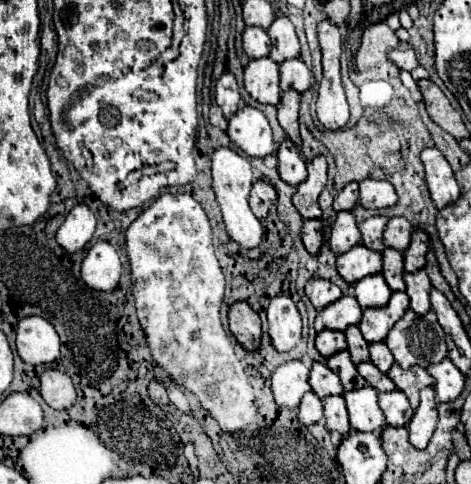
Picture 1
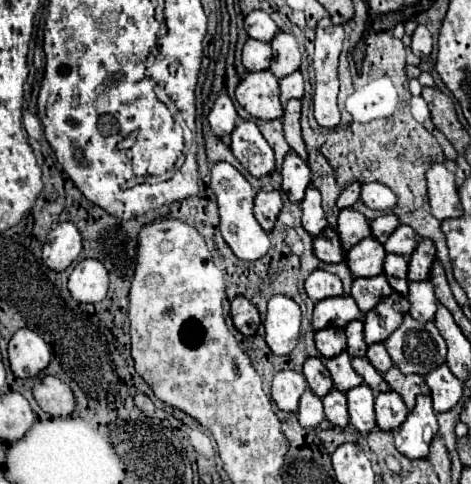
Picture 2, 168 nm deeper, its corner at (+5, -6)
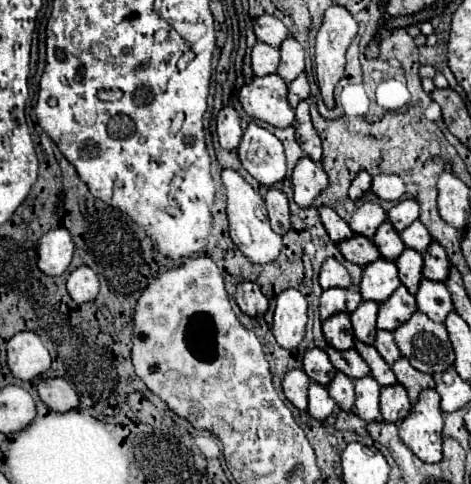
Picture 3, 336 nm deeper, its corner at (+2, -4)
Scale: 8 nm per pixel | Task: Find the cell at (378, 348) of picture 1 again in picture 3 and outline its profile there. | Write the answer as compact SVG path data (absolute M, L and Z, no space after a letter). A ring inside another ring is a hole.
M380 330L376 336L376 342L374 342L374 348L380 352L380 356L386 360L386 364L394 364L400 358L400 350L394 344L392 332Z

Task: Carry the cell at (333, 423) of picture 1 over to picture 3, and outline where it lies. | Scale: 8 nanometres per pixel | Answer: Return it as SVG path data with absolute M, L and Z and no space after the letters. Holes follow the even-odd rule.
M338 372L334 380L328 384L328 394L344 412L354 412L354 382Z

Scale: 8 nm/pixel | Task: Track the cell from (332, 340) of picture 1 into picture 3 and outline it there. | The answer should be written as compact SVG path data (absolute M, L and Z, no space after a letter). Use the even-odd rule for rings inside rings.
M336 314L336 316L328 318L322 324L322 330L324 330L324 338L326 338L328 346L336 348L338 352L354 348L354 332L352 332L348 314Z

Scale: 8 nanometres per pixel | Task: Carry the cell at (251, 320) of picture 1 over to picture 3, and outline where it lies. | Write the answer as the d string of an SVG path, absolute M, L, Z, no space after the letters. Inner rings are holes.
M240 282L234 300L240 306L240 310L250 318L262 316L268 310L268 298L260 292L260 288L254 282Z

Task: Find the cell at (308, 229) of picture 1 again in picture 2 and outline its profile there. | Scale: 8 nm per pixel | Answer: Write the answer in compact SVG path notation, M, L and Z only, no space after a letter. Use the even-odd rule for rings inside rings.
M333 228L323 230L323 234L313 240L313 248L317 258L321 258L323 262L343 262L347 258L347 252L343 250L339 240L339 234Z

